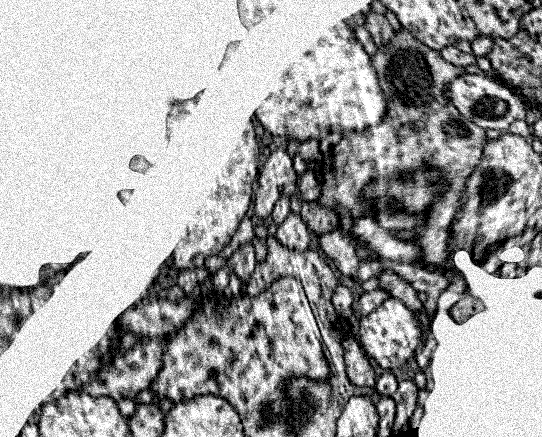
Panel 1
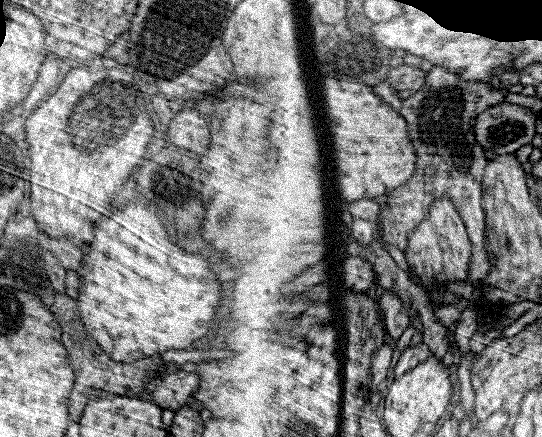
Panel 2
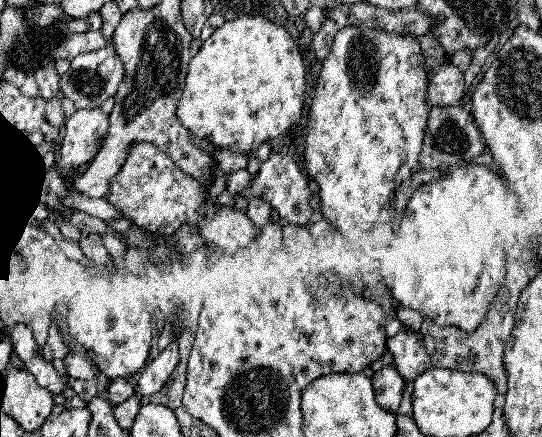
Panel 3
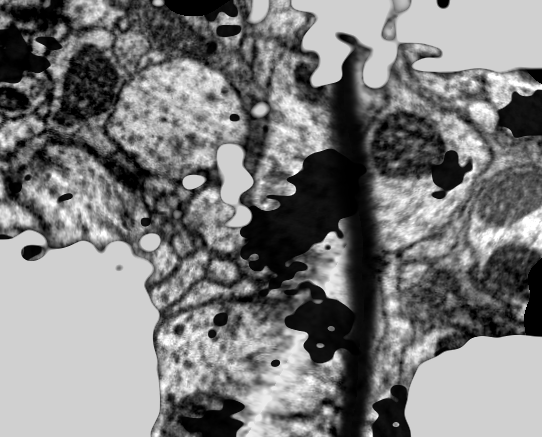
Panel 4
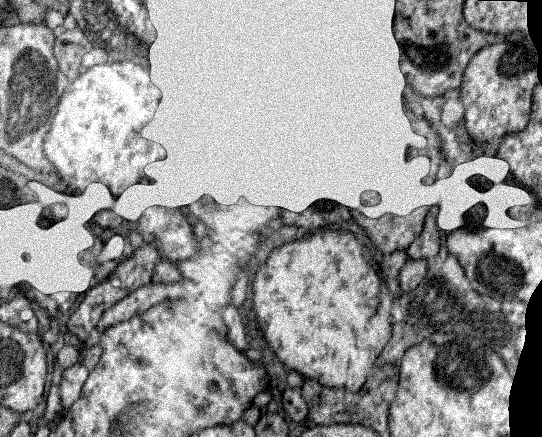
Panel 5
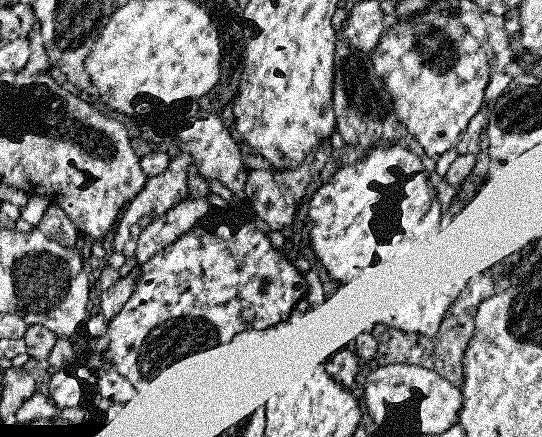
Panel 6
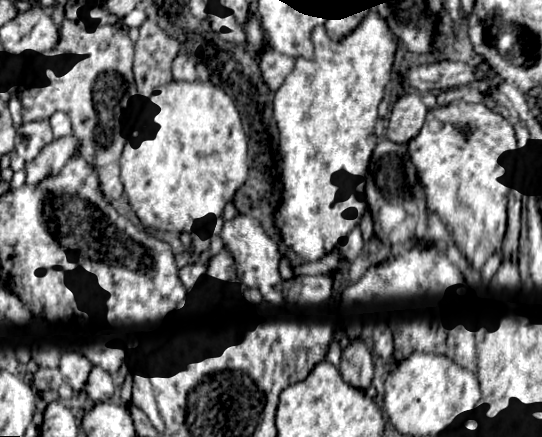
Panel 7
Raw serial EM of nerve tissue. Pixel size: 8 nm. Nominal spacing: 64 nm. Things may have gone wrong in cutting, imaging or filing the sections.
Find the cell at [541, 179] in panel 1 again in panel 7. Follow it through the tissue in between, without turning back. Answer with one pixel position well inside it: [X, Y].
[50, 160]

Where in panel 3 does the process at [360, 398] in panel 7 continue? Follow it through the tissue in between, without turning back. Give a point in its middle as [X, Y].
[337, 413]

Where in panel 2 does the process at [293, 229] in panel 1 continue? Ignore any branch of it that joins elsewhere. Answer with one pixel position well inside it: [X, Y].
[355, 275]

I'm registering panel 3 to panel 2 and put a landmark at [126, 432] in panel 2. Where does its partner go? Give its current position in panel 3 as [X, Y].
[447, 407]

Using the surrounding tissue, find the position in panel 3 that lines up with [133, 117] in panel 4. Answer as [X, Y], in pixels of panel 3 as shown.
[201, 94]

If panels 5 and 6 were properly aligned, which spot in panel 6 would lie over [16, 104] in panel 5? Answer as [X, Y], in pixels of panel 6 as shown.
[60, 23]

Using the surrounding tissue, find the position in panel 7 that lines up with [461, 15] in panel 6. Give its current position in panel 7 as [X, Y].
[489, 96]

